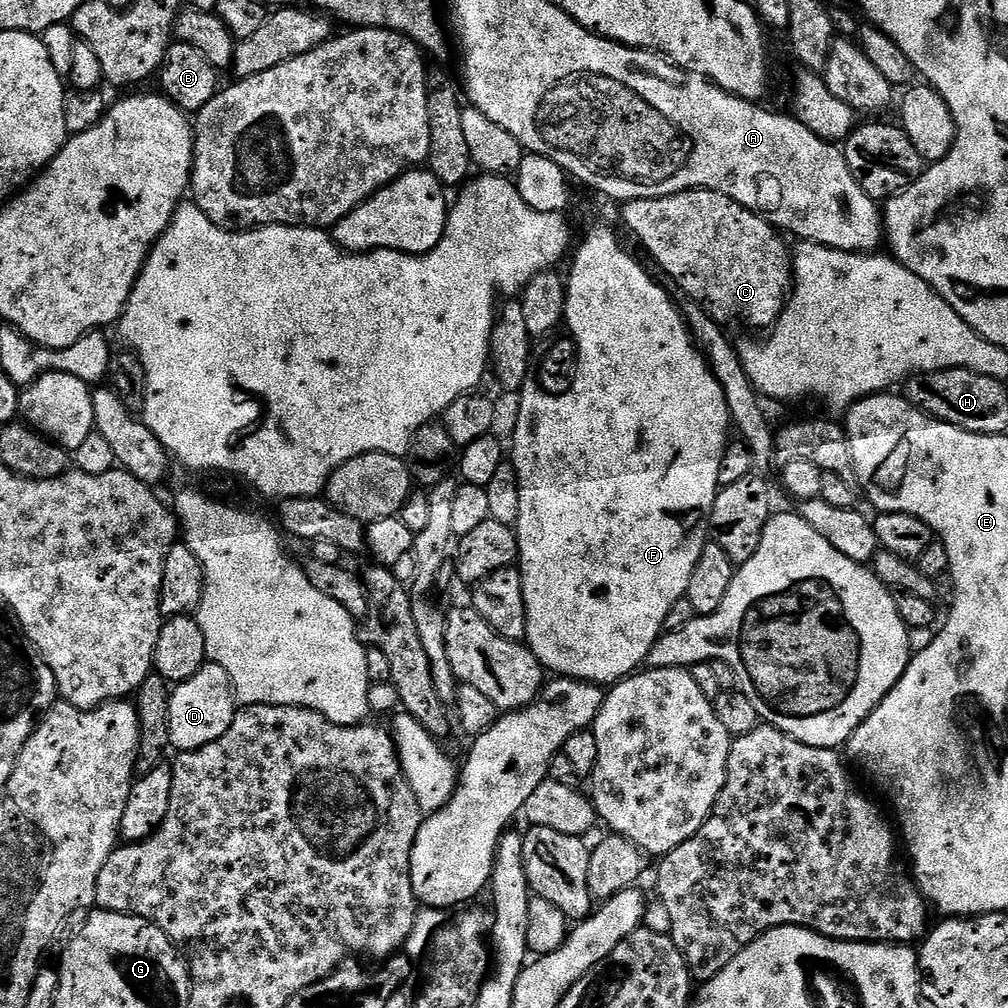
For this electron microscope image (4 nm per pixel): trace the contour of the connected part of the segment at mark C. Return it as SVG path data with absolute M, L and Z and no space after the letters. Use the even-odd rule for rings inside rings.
M691 188L689 192L679 192L673 196L661 196L659 200L625 200L619 205L620 220L624 223L624 228L648 251L648 256L688 295L687 299L693 304L700 305L711 320L716 321L721 326L728 326L731 320L745 320L752 328L771 329L776 321L780 319L785 303L790 295L792 286L792 252L789 241L777 229L773 228L757 216L755 212L748 208L743 208L738 202L726 198L726 194L718 194L714 190L705 188Z

